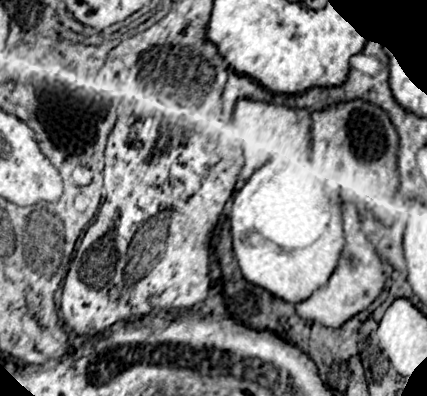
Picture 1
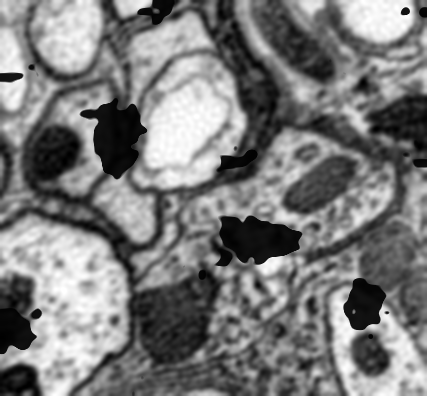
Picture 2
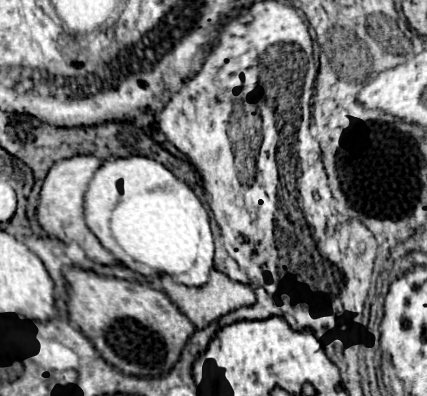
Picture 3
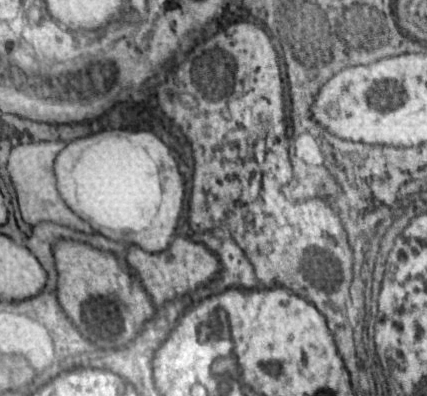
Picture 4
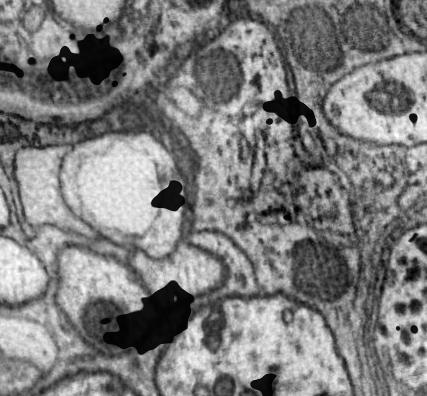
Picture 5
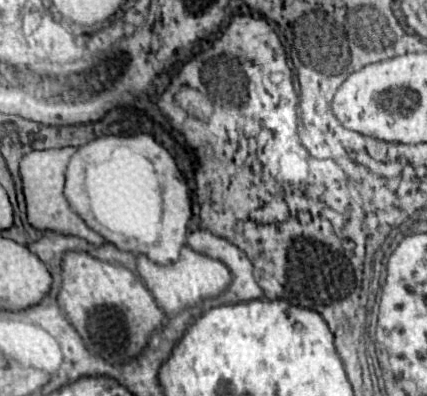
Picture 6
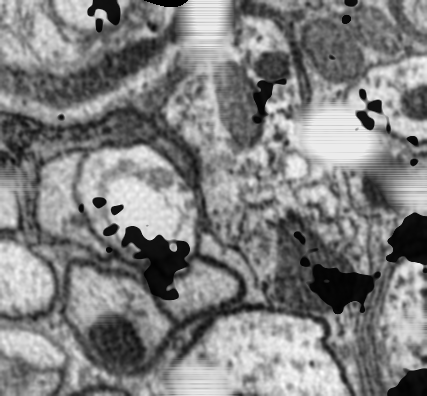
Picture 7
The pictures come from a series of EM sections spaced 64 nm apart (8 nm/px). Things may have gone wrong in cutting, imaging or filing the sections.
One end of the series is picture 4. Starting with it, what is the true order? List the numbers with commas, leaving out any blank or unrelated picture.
4, 5, 6, 2, 7, 1, 3

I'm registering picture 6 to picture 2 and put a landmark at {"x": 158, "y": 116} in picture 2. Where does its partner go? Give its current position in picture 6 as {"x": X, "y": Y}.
{"x": 116, "y": 223}

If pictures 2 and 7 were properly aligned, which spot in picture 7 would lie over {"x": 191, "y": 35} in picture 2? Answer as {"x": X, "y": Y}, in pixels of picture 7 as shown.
{"x": 54, "y": 170}

